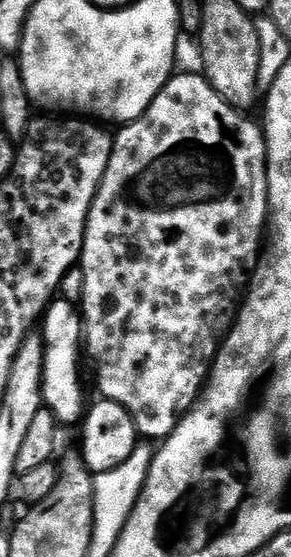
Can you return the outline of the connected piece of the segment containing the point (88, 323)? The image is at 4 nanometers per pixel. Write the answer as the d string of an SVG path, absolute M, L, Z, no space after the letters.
M176 73L172 75L166 85L157 93L156 99L149 105L147 112L139 119L134 119L129 124L120 126L117 134L114 136L111 145L111 156L109 163L105 169L105 175L101 177L99 188L93 197L93 203L88 211L87 224L85 225L85 235L83 237L83 253L79 256L78 266L83 267L83 305L81 304L82 316L82 338L85 340L85 351L91 354L91 359L95 362L95 379L99 382L99 395L104 400L111 400L121 405L132 417L138 434L147 441L162 441L167 436L175 432L175 426L179 424L180 419L190 411L207 377L211 373L211 365L215 362L215 354L219 352L219 347L223 344L223 338L230 331L232 323L235 322L235 316L241 306L241 300L244 298L245 292L249 286L249 280L255 270L255 264L259 261L261 254L261 240L264 238L265 231L259 227L259 219L269 219L269 213L259 211L259 191L255 191L255 195L251 195L251 199L243 199L243 195L239 195L239 191L235 191L235 199L231 199L231 195L227 195L227 191L223 191L223 179L235 179L235 183L239 183L239 179L267 179L267 136L264 128L259 127L251 119L246 119L244 112L238 107L230 106L217 93L217 89L213 89L213 85L202 74L182 75Z

